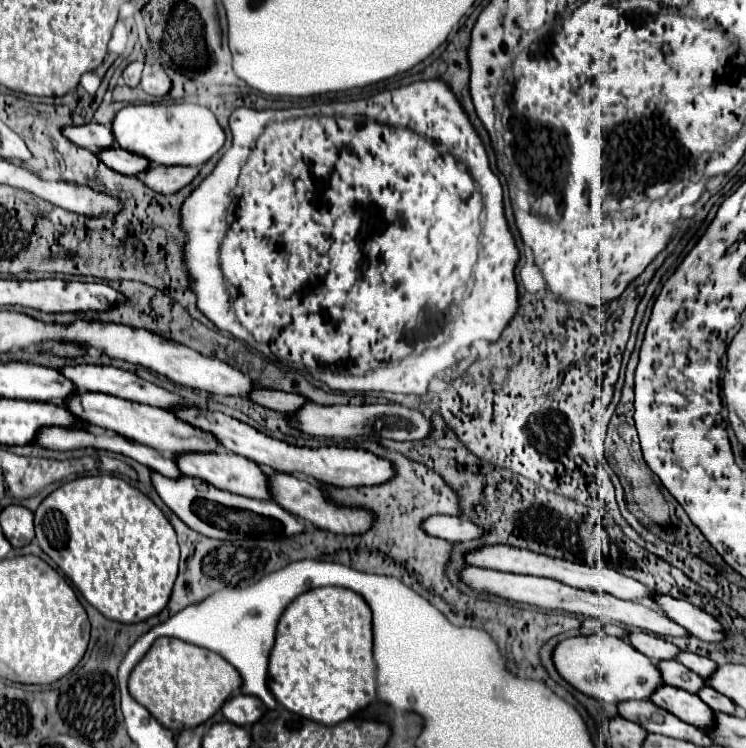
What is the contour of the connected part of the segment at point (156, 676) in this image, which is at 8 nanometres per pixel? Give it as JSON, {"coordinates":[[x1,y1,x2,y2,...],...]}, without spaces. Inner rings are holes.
{"coordinates":[[157,638,129,678,131,696,143,704,165,728,181,732,215,716,223,702,239,692,239,672,219,654,177,638]]}

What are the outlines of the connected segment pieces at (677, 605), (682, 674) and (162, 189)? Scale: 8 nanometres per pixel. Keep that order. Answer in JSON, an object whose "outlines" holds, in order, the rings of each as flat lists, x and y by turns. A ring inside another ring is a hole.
{"outlines":[[[663,594,655,596,655,602,667,612,667,616,671,620,675,620,683,628,687,628,693,636,707,640,707,642,723,642,725,640,725,630,717,622,717,618,713,618,705,610,693,606,691,602,677,600,677,598,663,596]],[[665,660,665,662,661,662,659,670,661,670,661,676,663,676,665,684,681,688,681,690,687,690,691,694,699,692,705,686,705,680,699,674,695,674,693,670,689,670,687,666,683,666,677,660]],[[149,166,145,174,139,174,139,178,159,194,173,194,191,184,197,174,199,168,195,166]]]}

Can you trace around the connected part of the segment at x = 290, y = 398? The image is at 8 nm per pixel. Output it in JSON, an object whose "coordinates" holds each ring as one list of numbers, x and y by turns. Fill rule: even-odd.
{"coordinates":[[255,388,249,398,265,408,283,412,283,414,293,414,297,412,297,408,301,408,301,404,309,402,309,398,301,396,301,394,289,394,289,392,277,392,277,390,263,390,263,388]]}

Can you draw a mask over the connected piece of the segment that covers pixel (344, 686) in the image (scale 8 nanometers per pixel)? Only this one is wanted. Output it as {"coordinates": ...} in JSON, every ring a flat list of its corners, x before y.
{"coordinates":[[329,586,297,596,283,612,269,658,269,688,277,702,325,726,367,708,377,696,371,608,353,590]]}

